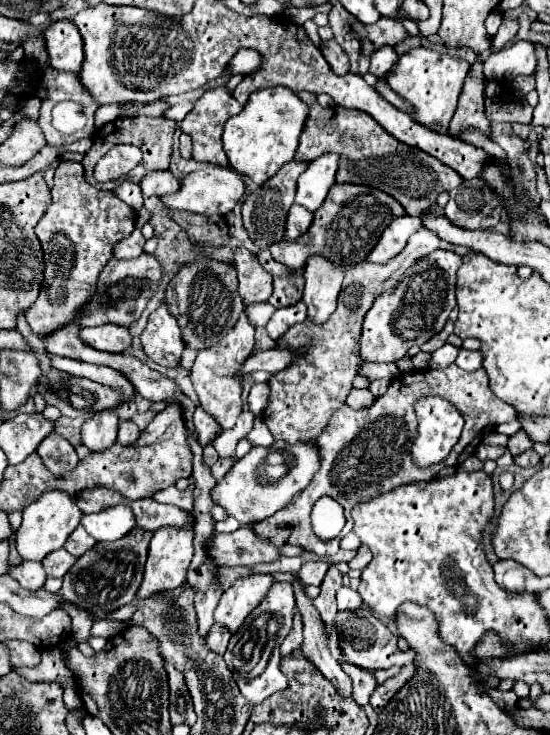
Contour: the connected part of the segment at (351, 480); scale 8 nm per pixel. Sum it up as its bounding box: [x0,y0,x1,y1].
[253,364,517,556]

